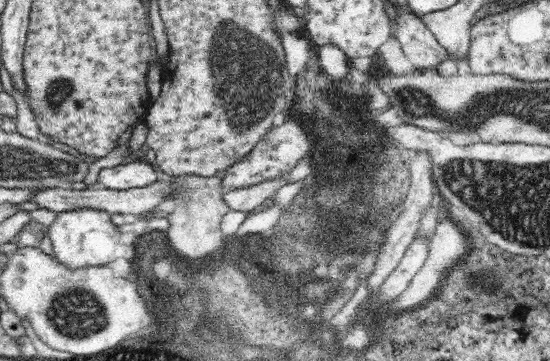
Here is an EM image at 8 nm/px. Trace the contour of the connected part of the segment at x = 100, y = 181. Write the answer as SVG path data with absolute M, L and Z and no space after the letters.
M146 161L100 168L96 175L96 187L111 191L137 189L151 185L160 176Z

